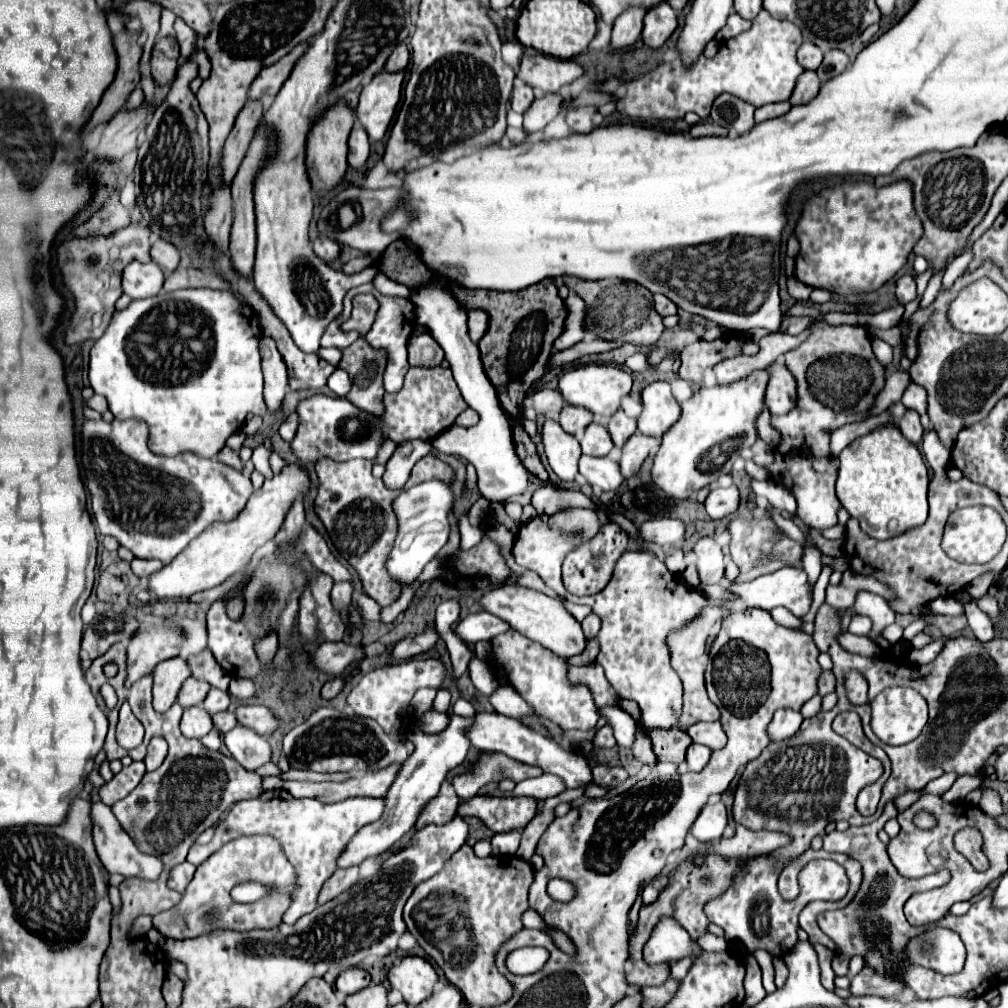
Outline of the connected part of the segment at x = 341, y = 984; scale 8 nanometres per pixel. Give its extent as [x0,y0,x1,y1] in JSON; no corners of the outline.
[336,968,370,994]

